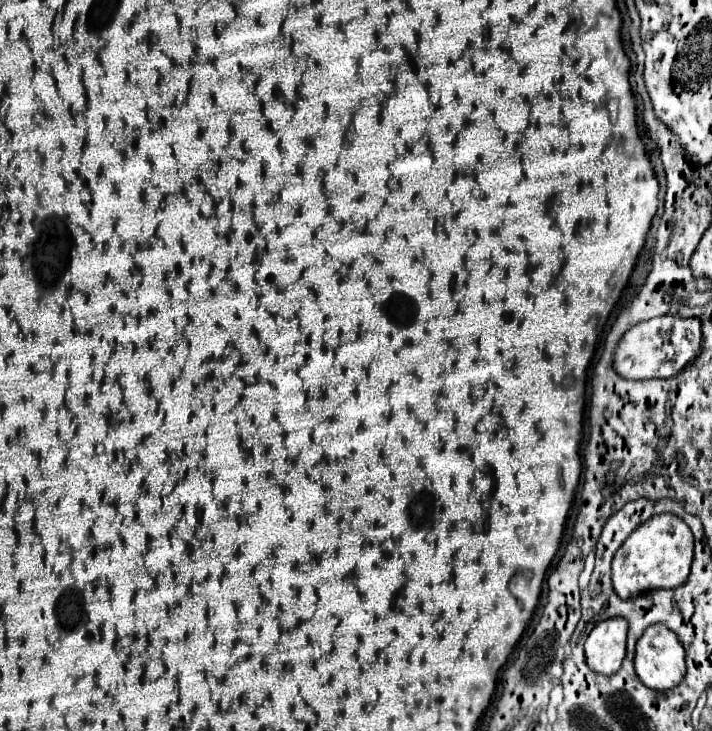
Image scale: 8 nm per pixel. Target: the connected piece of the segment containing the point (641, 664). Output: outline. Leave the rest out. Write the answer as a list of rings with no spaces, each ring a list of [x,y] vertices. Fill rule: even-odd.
[[[650,625],[644,635],[636,643],[636,655],[634,655],[634,669],[638,679],[654,691],[666,691],[682,683],[686,675],[686,663],[684,663],[684,647],[678,641],[678,637],[664,625]]]

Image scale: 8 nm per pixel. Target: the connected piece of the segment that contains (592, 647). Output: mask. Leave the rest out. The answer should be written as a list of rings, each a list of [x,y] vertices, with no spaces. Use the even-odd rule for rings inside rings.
[[[620,617],[600,621],[586,639],[586,661],[594,673],[612,675],[626,655],[626,621]]]

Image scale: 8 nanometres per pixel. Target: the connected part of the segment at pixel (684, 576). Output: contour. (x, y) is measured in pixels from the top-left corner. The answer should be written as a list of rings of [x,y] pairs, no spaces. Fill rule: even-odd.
[[[654,515],[644,521],[632,535],[622,543],[612,561],[612,583],[618,597],[628,599],[632,595],[650,589],[676,589],[688,581],[688,571],[694,555],[694,537],[688,525],[670,515]]]

